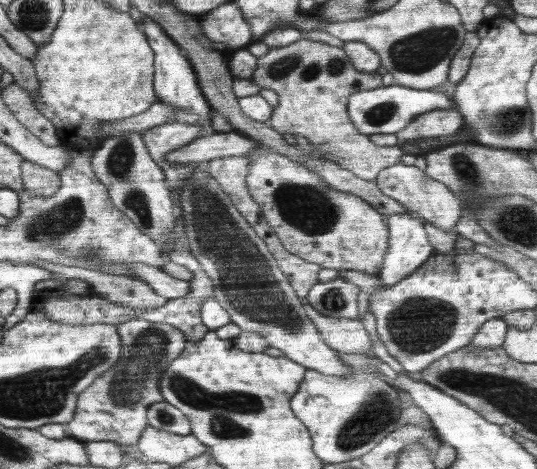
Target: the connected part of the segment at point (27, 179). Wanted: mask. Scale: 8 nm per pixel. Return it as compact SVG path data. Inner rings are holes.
M23 159L20 170L23 191L32 193L35 197L50 198L60 188L59 174L45 166Z

